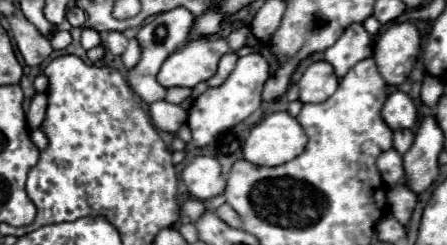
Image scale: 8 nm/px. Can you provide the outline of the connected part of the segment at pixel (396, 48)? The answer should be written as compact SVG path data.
M413 22L393 24L385 34L377 36L373 58L387 84L399 86L413 70L419 56L421 36Z

